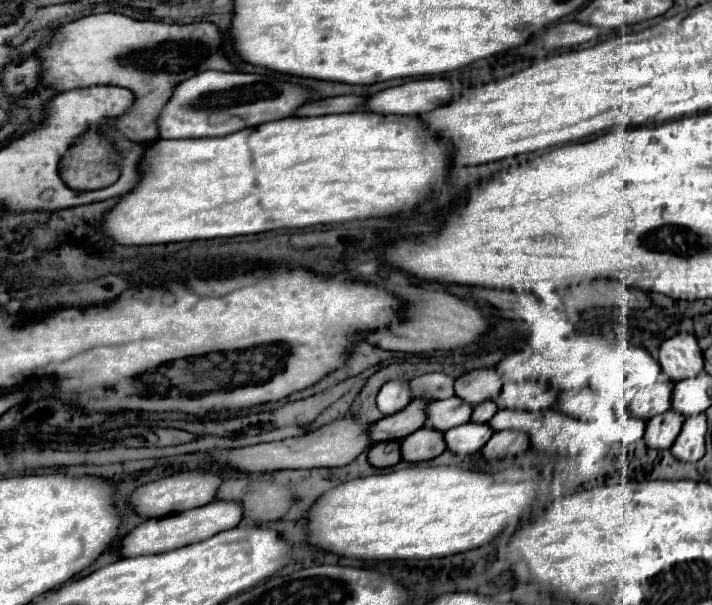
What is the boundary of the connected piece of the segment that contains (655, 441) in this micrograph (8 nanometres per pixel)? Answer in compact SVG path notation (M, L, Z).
M669 409L669 413L651 417L645 431L647 445L653 449L669 449L673 445L673 439L679 437L683 423L685 419L681 417L681 413L673 413L673 409Z

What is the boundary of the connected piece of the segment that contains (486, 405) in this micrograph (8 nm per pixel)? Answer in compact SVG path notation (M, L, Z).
M487 399L487 401L483 401L483 403L479 403L479 405L473 407L473 417L471 417L471 421L487 423L487 421L497 413L497 409L499 409L499 405L495 403L495 399Z

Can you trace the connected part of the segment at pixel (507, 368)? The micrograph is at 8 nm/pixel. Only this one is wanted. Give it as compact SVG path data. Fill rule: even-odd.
M515 351L511 355L507 355L499 365L497 365L497 371L507 379L507 381L513 381L513 379L535 379L535 377L529 377L535 369L531 369L525 353L521 351Z

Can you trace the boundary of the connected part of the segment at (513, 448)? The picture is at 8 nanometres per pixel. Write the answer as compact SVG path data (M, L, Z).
M505 429L493 433L489 443L483 447L483 455L487 459L499 459L499 457L509 457L523 453L529 447L529 437L523 431L515 429Z

